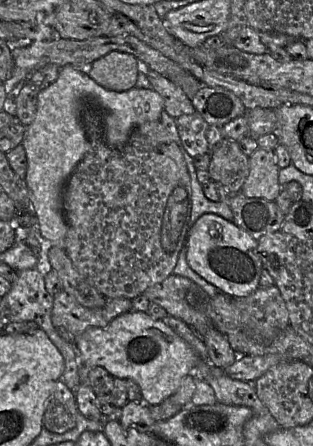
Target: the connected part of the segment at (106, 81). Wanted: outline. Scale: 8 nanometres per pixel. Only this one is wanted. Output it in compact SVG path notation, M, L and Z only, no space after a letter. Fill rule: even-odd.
M112 51L95 60L88 75L105 89L125 92L135 87L138 60L131 54Z

